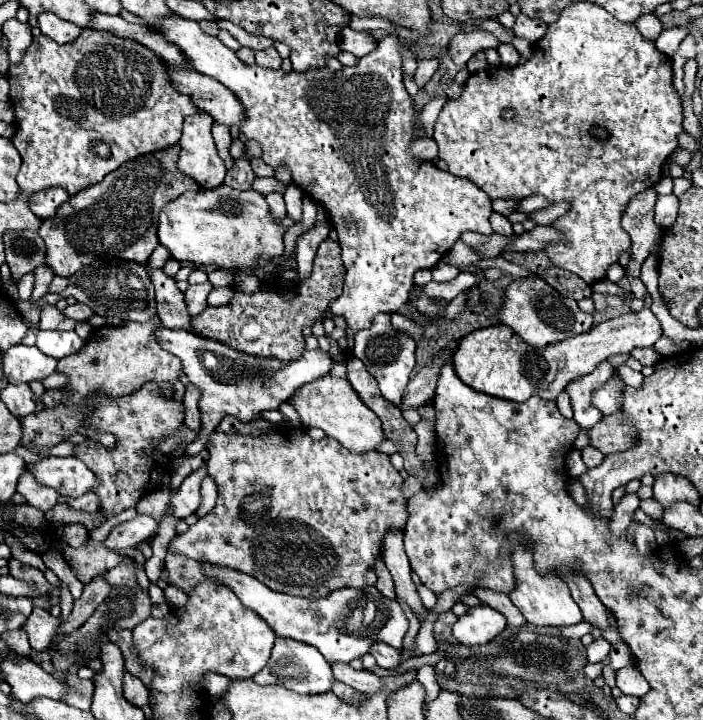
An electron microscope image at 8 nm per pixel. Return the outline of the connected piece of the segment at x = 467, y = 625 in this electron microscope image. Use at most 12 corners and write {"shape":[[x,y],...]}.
{"shape":[[488,605],[468,607],[452,625],[462,645],[484,645],[506,629]]}

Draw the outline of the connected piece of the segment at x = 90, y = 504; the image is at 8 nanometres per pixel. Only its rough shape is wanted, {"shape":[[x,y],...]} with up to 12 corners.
{"shape":[[96,493],[66,497],[70,509],[94,513],[100,509]]}

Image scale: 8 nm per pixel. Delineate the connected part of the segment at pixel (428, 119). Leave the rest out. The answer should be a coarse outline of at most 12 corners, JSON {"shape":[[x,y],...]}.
{"shape":[[446,97],[432,99],[424,107],[420,121],[426,135],[432,137],[436,117]]}

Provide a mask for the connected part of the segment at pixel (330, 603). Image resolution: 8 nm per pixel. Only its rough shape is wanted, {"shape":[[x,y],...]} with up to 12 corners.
{"shape":[[200,563],[276,635],[350,663],[408,619],[376,587],[322,599],[276,593],[236,569]]}

